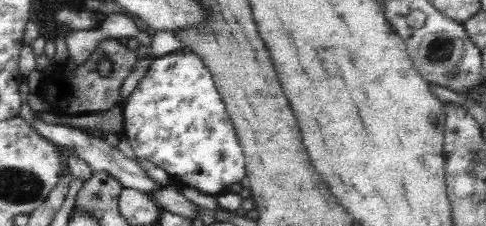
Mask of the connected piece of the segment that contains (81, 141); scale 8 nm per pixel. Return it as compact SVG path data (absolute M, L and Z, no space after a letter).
M22 78L19 85L22 102L18 115L23 119L23 121L30 123L30 126L34 127L34 129L38 131L38 133L42 135L44 139L55 143L55 146L58 148L62 146L73 148L73 150L75 150L74 154L77 157L86 160L87 165L89 165L94 172L99 170L109 172L109 175L115 177L115 179L117 179L117 181L119 181L119 183L121 183L125 189L135 189L138 190L138 192L147 193L152 197L153 194L161 192L161 189L170 187L170 184L167 186L162 186L159 184L159 182L151 179L148 174L137 164L135 159L129 159L125 157L125 155L123 155L123 153L117 147L109 145L106 140L104 141L103 139L93 137L84 129L73 128L68 125L50 124L44 121L42 118L39 118L38 115L35 115L36 112L34 112L26 102L26 95L29 93L28 90L30 90L28 87L28 80L27 78Z

